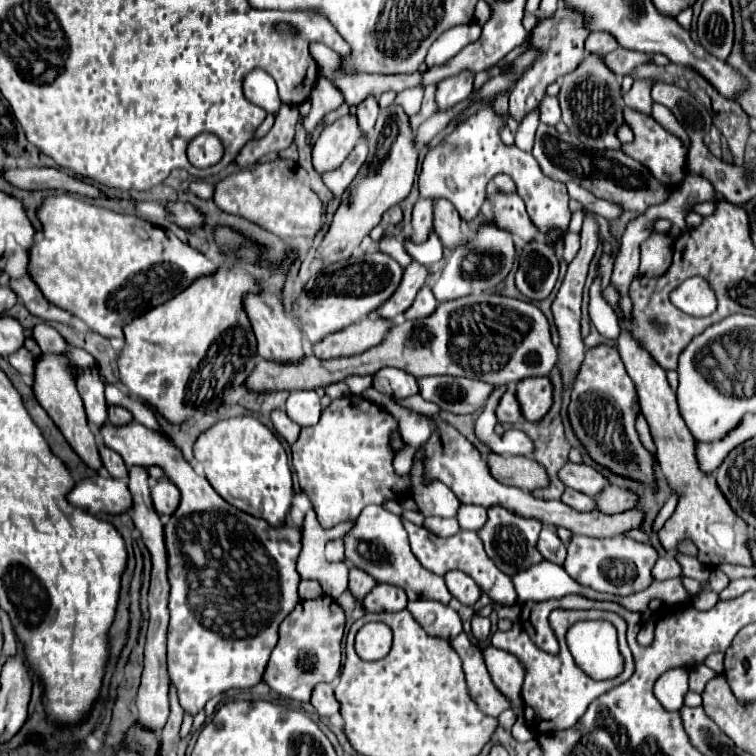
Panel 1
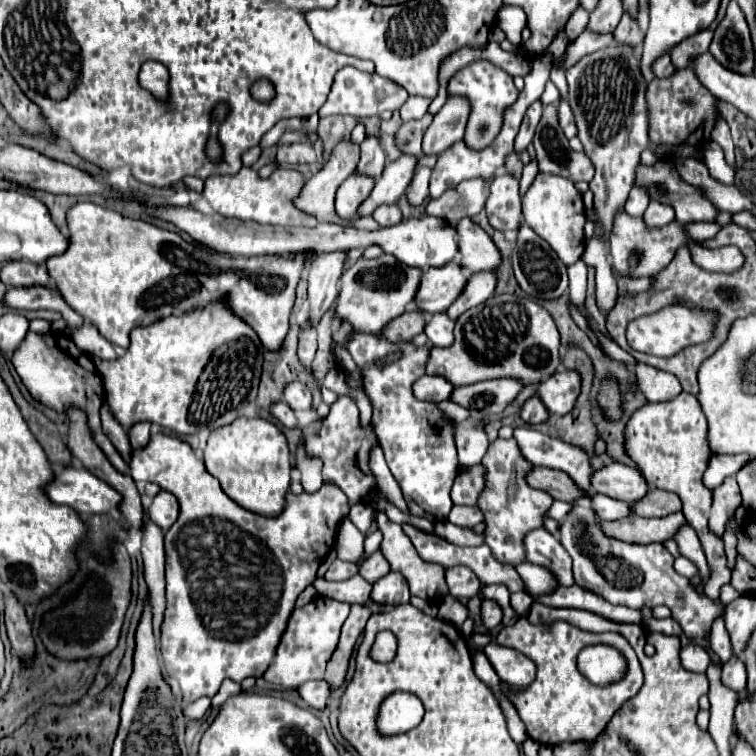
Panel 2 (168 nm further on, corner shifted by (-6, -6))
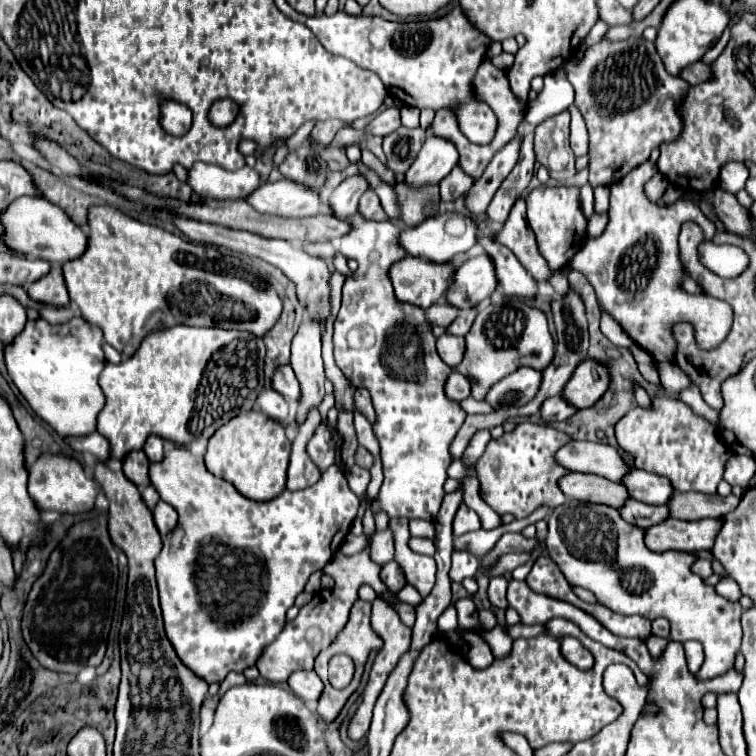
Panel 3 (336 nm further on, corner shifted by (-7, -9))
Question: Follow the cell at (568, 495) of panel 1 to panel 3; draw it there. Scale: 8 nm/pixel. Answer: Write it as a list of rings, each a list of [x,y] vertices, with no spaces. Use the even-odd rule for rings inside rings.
[[[629,500],[621,510],[621,516],[641,528],[649,528],[653,524],[661,524],[663,520],[669,518],[669,506],[651,506],[651,504],[643,504],[637,500]]]

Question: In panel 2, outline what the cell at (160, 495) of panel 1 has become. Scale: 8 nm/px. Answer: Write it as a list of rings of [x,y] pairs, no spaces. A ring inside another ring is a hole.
[[[160,491],[150,507],[148,507],[148,515],[150,519],[162,527],[162,531],[168,531],[172,527],[172,523],[178,519],[178,501],[172,493],[166,493],[166,491]]]

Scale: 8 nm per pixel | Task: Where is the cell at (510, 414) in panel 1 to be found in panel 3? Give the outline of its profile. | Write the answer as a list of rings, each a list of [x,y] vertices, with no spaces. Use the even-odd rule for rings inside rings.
[[[553,396],[549,400],[543,402],[541,406],[541,416],[545,422],[559,422],[559,420],[567,420],[575,414],[575,406],[571,406],[563,396]]]

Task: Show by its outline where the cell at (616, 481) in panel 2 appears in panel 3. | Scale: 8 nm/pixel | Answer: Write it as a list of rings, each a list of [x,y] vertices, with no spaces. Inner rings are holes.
[[[631,470],[623,478],[623,484],[635,500],[641,500],[645,504],[667,504],[675,494],[671,484],[667,484],[667,478],[645,470]]]

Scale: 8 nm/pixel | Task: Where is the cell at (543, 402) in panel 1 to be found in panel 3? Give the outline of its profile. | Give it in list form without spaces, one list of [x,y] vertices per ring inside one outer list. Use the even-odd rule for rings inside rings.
[[[585,358],[575,368],[571,380],[563,390],[563,396],[575,408],[587,408],[593,406],[603,396],[603,392],[607,392],[609,384],[611,384],[611,376],[607,366],[599,364],[597,360]]]

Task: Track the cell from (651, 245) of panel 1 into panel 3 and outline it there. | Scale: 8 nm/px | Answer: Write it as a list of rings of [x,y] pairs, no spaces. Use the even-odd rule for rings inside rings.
[[[659,148],[654,149],[649,162],[641,164],[623,180],[615,182],[615,186],[611,186],[611,212],[607,228],[597,238],[587,236],[583,248],[573,256],[569,266],[587,276],[601,306],[605,306],[607,298],[607,314],[615,318],[615,322],[637,346],[649,350],[657,362],[671,362],[677,348],[673,324],[693,324],[699,346],[703,350],[711,350],[717,348],[729,334],[733,312],[727,302],[711,296],[691,296],[681,288],[681,282],[689,278],[679,258],[677,238],[681,224],[693,220],[703,230],[715,230],[715,224],[687,194],[669,206],[647,200],[643,186],[653,176],[653,164],[657,163],[659,156]],[[620,258],[621,262],[625,260],[625,272],[618,272]],[[635,276],[639,276],[639,282],[635,282]]]

